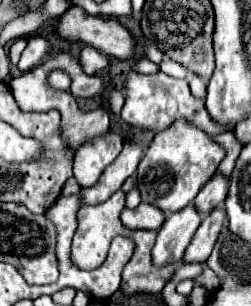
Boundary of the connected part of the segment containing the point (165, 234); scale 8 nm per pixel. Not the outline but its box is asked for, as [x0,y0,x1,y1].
[153,204,201,266]

